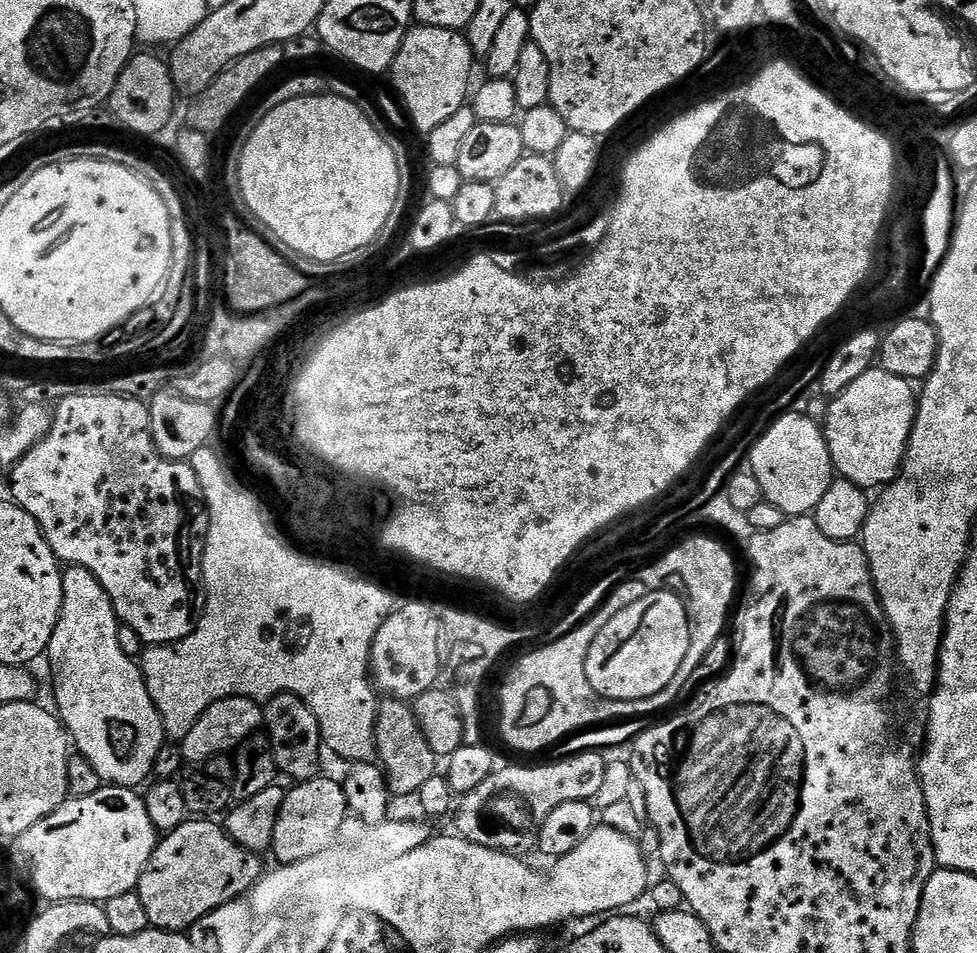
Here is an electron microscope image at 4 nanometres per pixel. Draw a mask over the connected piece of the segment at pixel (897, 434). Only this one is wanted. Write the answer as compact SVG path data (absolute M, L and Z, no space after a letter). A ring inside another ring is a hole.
M874 366L862 378L850 382L842 394L838 394L829 406L829 418L825 422L824 439L832 455L833 469L843 479L854 482L865 490L883 489L892 483L902 471L904 454L908 451L908 439L912 433L912 424L916 421L917 393L912 392L913 385L907 380L890 374L885 368Z

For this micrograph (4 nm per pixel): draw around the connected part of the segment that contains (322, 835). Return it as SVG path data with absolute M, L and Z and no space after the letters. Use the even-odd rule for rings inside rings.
M320 774L314 780L297 783L292 786L292 789L289 787L282 802L282 810L278 814L278 822L274 826L274 838L270 849L271 855L276 855L275 859L279 863L289 864L290 862L299 862L302 858L310 858L313 854L326 850L326 846L336 843L342 818L346 818L348 815L350 813L343 784L328 781Z

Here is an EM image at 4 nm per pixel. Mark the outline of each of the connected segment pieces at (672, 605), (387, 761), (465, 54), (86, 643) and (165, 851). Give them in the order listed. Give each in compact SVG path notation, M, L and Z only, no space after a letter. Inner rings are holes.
M649 590L634 606L626 606L622 614L614 614L606 626L594 638L590 650L584 657L586 678L590 686L607 700L641 700L658 694L670 686L670 678L678 674L678 666L688 657L690 650L690 622L683 600L674 592L667 590Z
M384 698L379 701L376 709L376 755L393 797L415 797L420 788L438 772L438 758L430 750L430 742L424 737L420 720L407 700Z
M423 26L413 27L402 42L398 50L396 60L390 69L390 77L396 83L396 92L404 99L404 108L412 119L412 124L421 134L433 132L437 126L442 126L446 118L452 117L459 108L465 107L470 100L470 87L468 83L472 80L472 63L474 57L468 37L463 31L455 28L425 28Z
M68 566L63 569L63 574L62 610L46 653L46 660L52 663L52 676L56 679L55 711L75 751L98 770L101 781L117 788L139 789L139 784L153 775L159 748L166 744L164 723L148 693L141 665L128 656L118 642L118 630L122 625L106 590L102 590L102 582L85 568Z
M208 818L185 819L183 824L167 833L157 843L150 862L140 875L138 893L148 915L149 925L165 932L184 932L191 929L198 918L210 914L218 906L243 897L262 875L260 860L257 853L237 848L219 823Z

